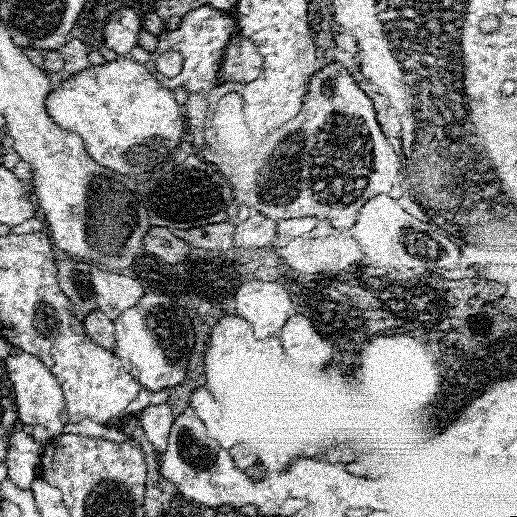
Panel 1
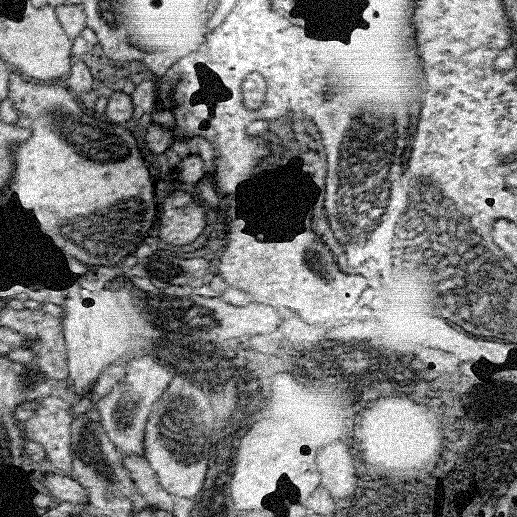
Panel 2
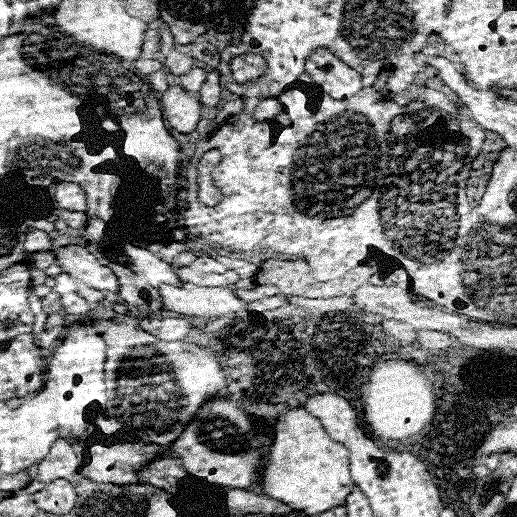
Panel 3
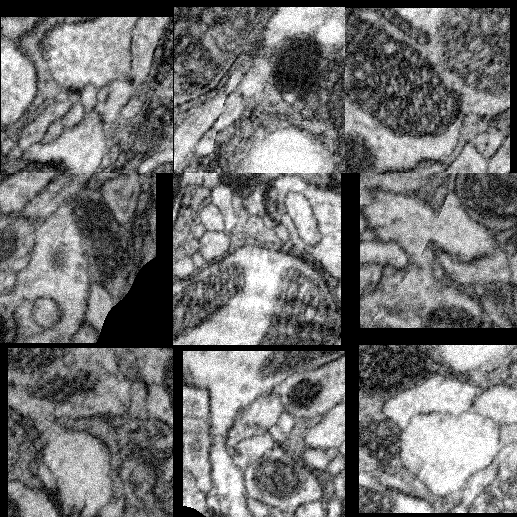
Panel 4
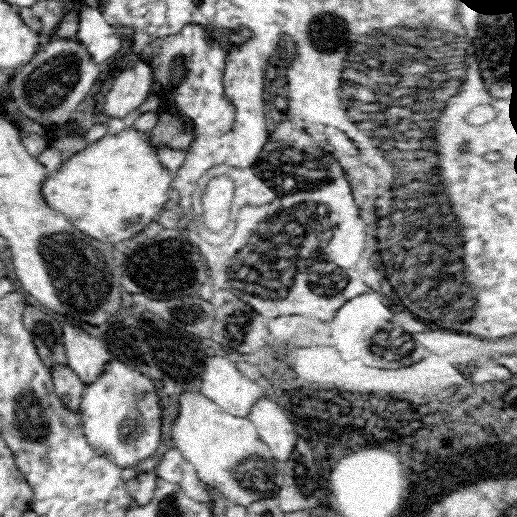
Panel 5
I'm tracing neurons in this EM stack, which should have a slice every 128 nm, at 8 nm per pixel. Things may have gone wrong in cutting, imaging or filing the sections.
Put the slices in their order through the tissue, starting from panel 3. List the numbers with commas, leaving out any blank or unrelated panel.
3, 4, 2, 1, 5

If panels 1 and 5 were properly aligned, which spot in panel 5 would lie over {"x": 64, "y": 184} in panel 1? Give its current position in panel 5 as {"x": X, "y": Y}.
{"x": 38, "y": 254}

